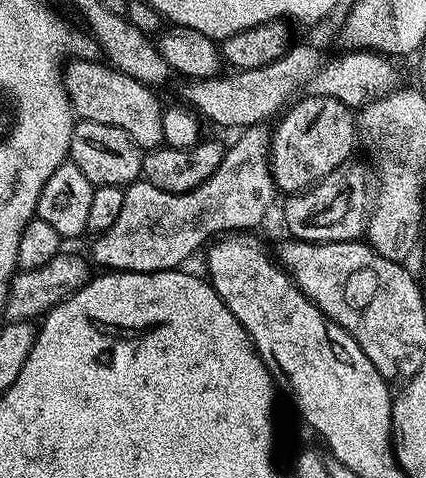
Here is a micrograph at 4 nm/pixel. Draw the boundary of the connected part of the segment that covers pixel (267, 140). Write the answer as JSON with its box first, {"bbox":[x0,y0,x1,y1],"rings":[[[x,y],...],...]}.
{"bbox":[90,123,278,272],"rings":[[[267,123],[251,124],[249,128],[243,129],[239,133],[240,136],[236,140],[236,144],[228,144],[222,162],[218,166],[218,170],[214,170],[214,174],[210,174],[210,178],[206,178],[206,182],[202,182],[202,186],[198,186],[189,192],[167,192],[166,190],[158,190],[158,186],[154,186],[148,180],[143,178],[127,185],[124,188],[124,201],[122,202],[122,214],[118,214],[114,226],[110,226],[110,230],[99,233],[95,237],[96,240],[92,244],[92,256],[90,260],[93,265],[105,264],[103,267],[108,270],[118,272],[166,272],[176,270],[181,267],[183,260],[188,260],[196,251],[203,249],[213,238],[219,237],[221,234],[231,234],[233,232],[246,232],[256,230],[256,227],[263,222],[268,216],[268,207],[272,204],[272,199],[278,196],[278,189],[274,178],[272,177],[272,167],[268,161],[268,154],[272,147],[272,128]]]}

